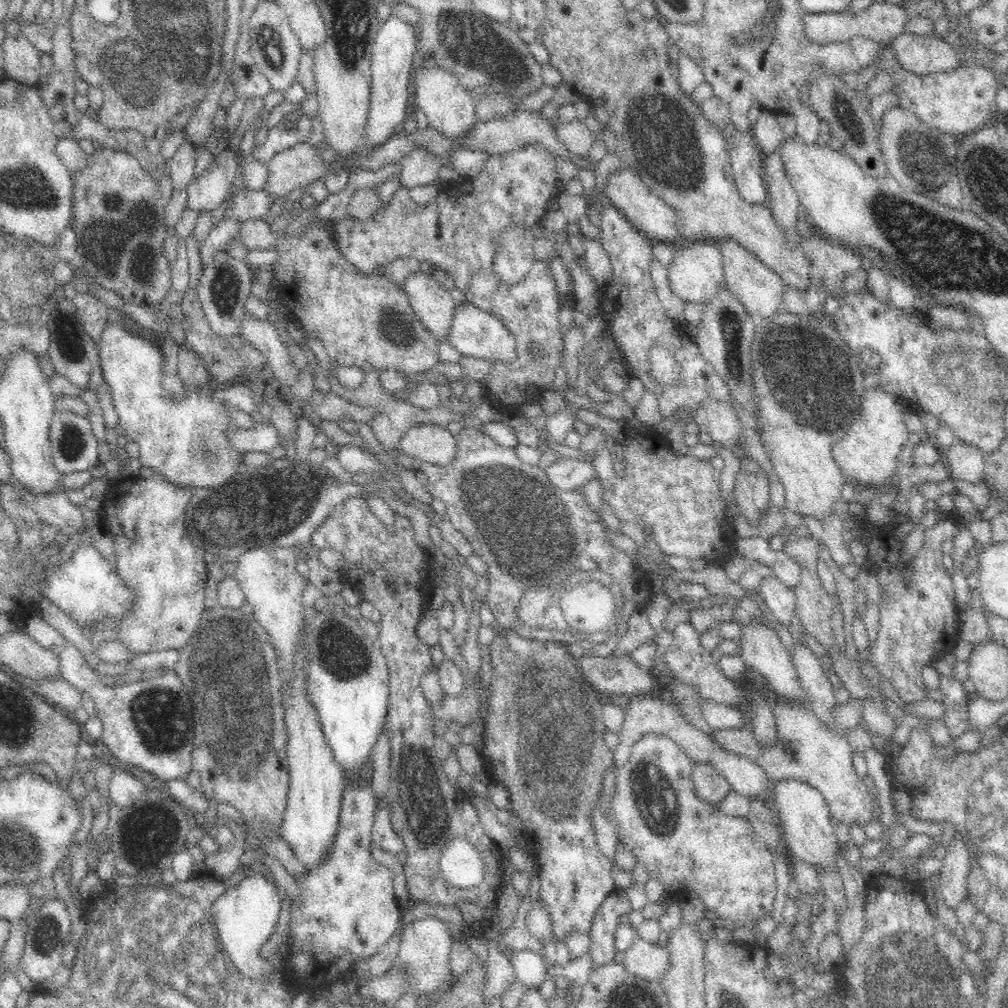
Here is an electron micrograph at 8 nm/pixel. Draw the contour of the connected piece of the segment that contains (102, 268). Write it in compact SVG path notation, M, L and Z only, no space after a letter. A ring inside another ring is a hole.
M100 148L88 154L84 168L73 173L71 181L73 213L70 225L78 241L77 262L83 266L87 276L101 287L122 296L125 302L143 307L159 304L171 291L171 268L163 251L167 230L164 222L166 203L162 199L159 183L133 156L109 148Z

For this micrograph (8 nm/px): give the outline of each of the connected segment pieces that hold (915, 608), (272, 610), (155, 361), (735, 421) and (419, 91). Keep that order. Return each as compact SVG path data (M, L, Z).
M865 506L863 513L859 515L849 514L848 518L842 518L842 544L846 547L846 551L850 552L853 543L857 539L864 539L864 543L866 543L865 575L874 576L881 588L880 602L877 604L880 619L879 633L876 641L870 646L870 654L866 662L875 668L877 674L882 674L885 681L888 681L894 698L906 703L915 703L926 699L925 694L928 692L928 688L923 682L922 668L928 666L928 664L931 665L942 654L951 653L959 640L960 612L953 602L952 581L949 571L942 566L943 552L941 550L942 542L947 539L952 540L955 535L954 514L948 511L944 512L940 521L932 528L927 528L924 532L924 542L922 542L918 554L914 554L907 561L902 561L904 540L906 538L900 538L896 534L891 522L875 523L870 521L868 515L866 515Z
M252 547L238 555L234 561L236 568L233 575L243 590L246 609L252 613L260 625L264 626L272 639L283 682L282 698L287 697L288 684L290 684L288 680L292 676L289 672L291 656L305 613L302 596L311 583L309 579L298 573L297 561L294 550L282 547Z
M113 321L104 323L98 347L104 382L125 437L140 447L139 462L178 486L224 486L240 470L242 453L228 445L226 430L232 428L224 407L215 396L219 387L211 380L207 391L195 392L184 401L170 401L162 391L162 353L156 339L135 336Z
M704 398L695 409L695 422L702 432L708 433L712 443L723 443L725 447L734 442L739 442L742 437L742 425L736 412L732 409L729 398L717 400L716 398Z
M438 67L422 68L412 73L411 104L421 110L427 118L428 126L448 137L459 137L473 129L476 124L473 117L474 101L470 91L450 70Z

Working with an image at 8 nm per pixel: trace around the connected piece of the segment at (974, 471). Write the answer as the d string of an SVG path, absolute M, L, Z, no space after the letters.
M954 442L943 455L943 463L949 472L949 478L970 486L985 484L985 458L974 447Z

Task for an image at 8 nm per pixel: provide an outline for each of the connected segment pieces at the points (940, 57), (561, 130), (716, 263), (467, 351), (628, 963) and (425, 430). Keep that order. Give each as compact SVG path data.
M900 34L892 40L899 64L918 76L950 74L961 66L959 56L950 49L943 38L931 34L925 36Z
M575 118L570 122L562 122L554 127L557 141L564 147L564 150L567 150L571 156L578 160L586 158L591 144L594 142L594 137L584 121L580 122Z
M698 241L687 245L676 245L674 256L667 268L667 281L670 290L682 302L701 304L708 300L724 282L721 252L717 242Z
M463 302L455 308L450 328L448 329L447 341L454 347L456 352L464 358L482 358L491 360L500 358L510 360L514 358L515 338L511 332L500 322L499 318L480 310L473 304Z
M642 938L624 954L624 966L634 978L660 987L670 964L671 954L666 947L646 943Z
M438 424L413 427L401 443L401 453L418 458L421 463L442 466L456 456L456 438Z

